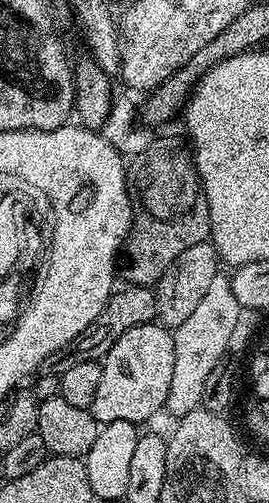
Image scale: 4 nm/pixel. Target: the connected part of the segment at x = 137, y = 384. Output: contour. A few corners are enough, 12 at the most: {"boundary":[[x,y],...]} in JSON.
{"boundary":[[158,321],[117,336],[92,416],[149,421],[173,379],[173,333]]}

